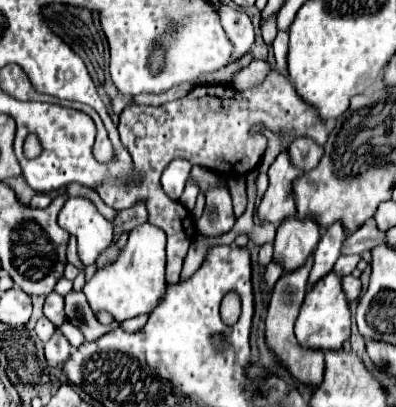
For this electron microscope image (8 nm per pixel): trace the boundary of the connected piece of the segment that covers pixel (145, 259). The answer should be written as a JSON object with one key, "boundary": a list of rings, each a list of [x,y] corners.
{"boundary":[[[146,223],[132,229],[128,245],[120,251],[118,259],[108,267],[98,269],[96,275],[84,285],[84,295],[94,315],[98,311],[108,311],[114,315],[114,319],[130,319],[142,313],[152,313],[152,309],[166,293],[164,247],[166,247],[166,235],[158,227]]]}

